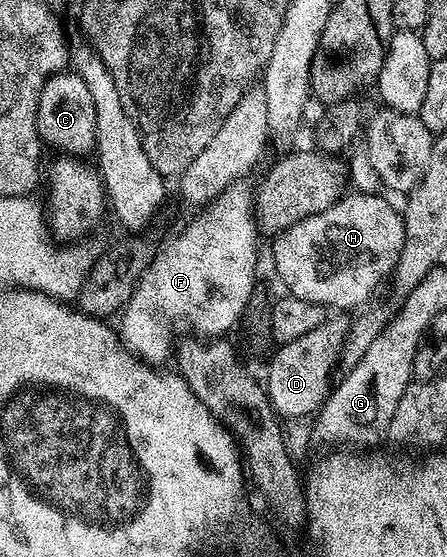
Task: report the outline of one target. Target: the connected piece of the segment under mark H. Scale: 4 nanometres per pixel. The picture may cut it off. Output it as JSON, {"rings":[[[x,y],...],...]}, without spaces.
{"rings":[[[352,193],[340,198],[334,202],[330,207],[326,207],[326,211],[322,211],[318,215],[310,215],[306,219],[302,219],[298,223],[289,226],[288,229],[283,229],[281,233],[275,234],[272,245],[272,261],[276,264],[276,273],[280,276],[280,281],[285,285],[287,292],[294,297],[300,297],[303,301],[313,301],[316,305],[327,305],[336,311],[349,311],[355,310],[357,307],[363,306],[364,301],[376,288],[380,285],[380,280],[387,278],[395,269],[400,252],[404,246],[404,219],[399,208],[396,209],[384,197],[379,197],[376,193]]]}

